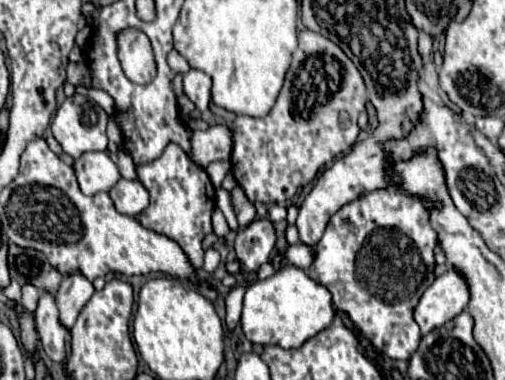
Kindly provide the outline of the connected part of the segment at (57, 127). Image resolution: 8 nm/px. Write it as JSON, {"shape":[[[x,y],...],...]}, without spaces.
{"shape":[[[76,93],[74,97],[64,99],[64,103],[56,111],[50,127],[52,127],[52,135],[62,145],[64,153],[78,159],[78,155],[86,153],[86,151],[106,151],[106,145],[108,145],[106,123],[108,123],[106,111],[94,99]]]}

